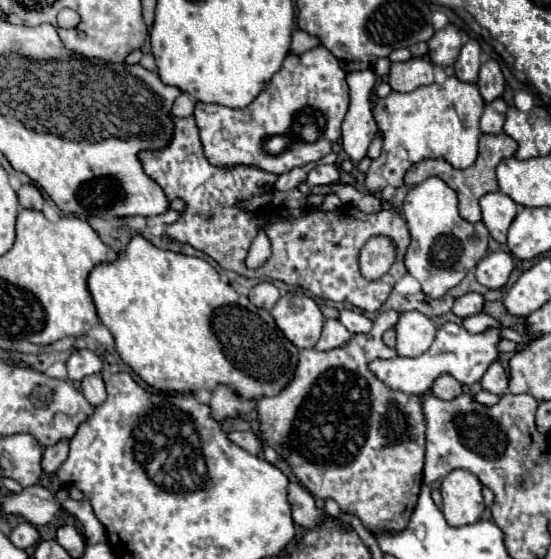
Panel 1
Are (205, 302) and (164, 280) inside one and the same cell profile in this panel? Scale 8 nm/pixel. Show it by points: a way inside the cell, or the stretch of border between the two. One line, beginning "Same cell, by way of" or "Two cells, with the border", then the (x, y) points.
Same cell, by way of (199, 295)

